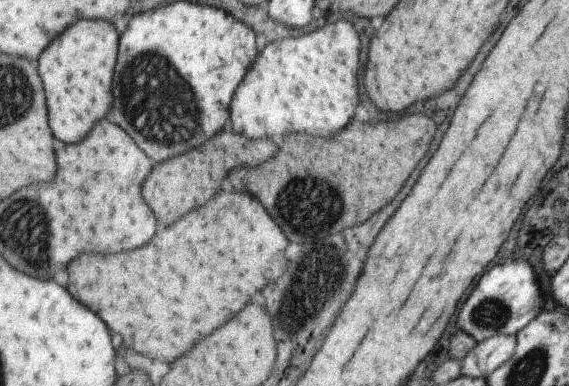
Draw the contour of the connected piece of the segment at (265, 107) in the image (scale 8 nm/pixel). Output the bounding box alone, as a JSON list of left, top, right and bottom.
[231,21,361,143]

